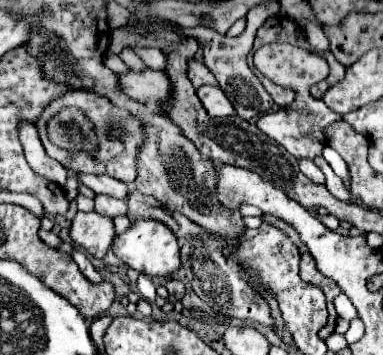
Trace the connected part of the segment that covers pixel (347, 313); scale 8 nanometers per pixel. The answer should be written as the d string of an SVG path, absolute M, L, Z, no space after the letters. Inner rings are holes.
M340 293L340 295L334 299L334 305L336 305L336 311L338 311L338 315L340 315L342 319L352 321L352 319L356 319L356 317L358 317L356 307L352 305L352 301L350 301L344 293Z

